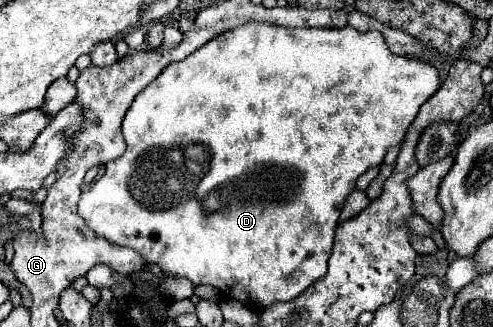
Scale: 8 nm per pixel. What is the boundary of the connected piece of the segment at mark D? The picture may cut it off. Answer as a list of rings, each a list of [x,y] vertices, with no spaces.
[[[247,23],[229,29],[193,51],[187,59],[165,67],[165,71],[161,71],[161,75],[133,99],[123,119],[127,151],[119,159],[109,161],[105,165],[105,173],[93,183],[89,191],[81,195],[79,215],[97,235],[103,235],[115,245],[141,251],[145,263],[157,263],[165,273],[187,277],[193,281],[193,285],[217,287],[223,295],[243,303],[253,303],[253,307],[259,309],[277,301],[291,301],[325,275],[337,219],[347,195],[355,189],[357,177],[367,169],[381,165],[385,153],[391,147],[401,145],[407,127],[415,119],[419,107],[431,95],[435,95],[439,85],[439,71],[431,63],[423,59],[393,55],[377,31],[359,33],[349,25],[341,29],[289,29],[273,23]]]

